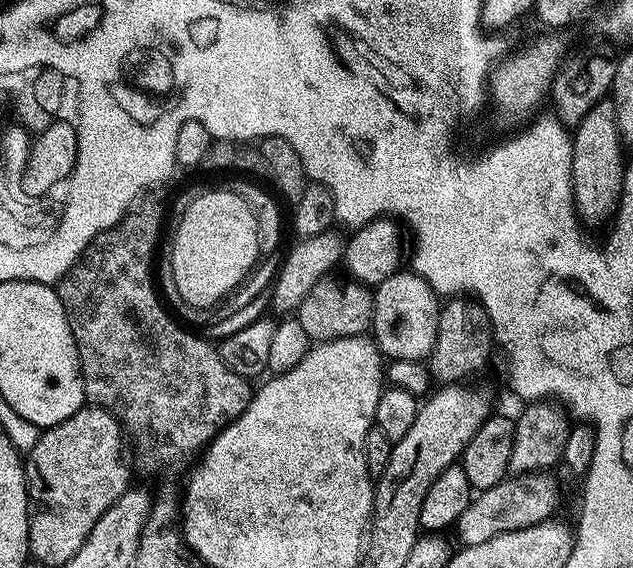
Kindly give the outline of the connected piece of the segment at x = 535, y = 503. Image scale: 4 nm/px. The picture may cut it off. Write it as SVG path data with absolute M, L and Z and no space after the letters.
M547 471L511 475L493 487L476 492L457 522L462 544L485 543L502 533L521 531L548 520L559 505L559 485L551 475Z

